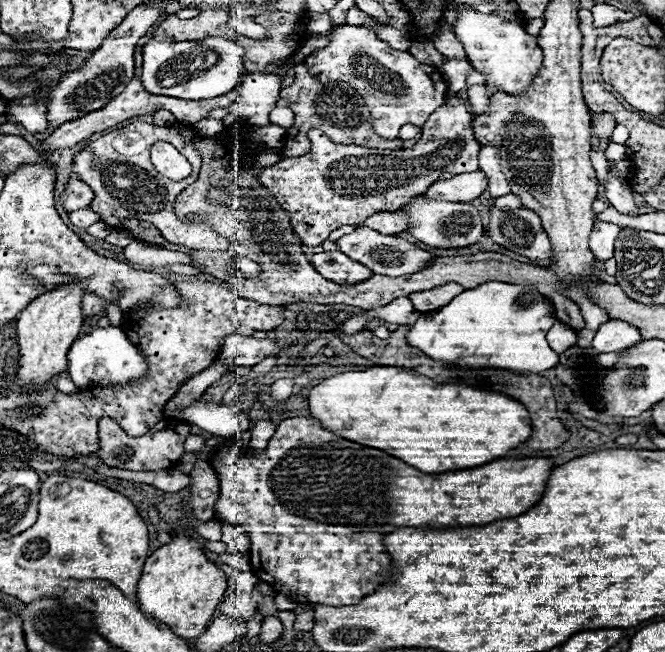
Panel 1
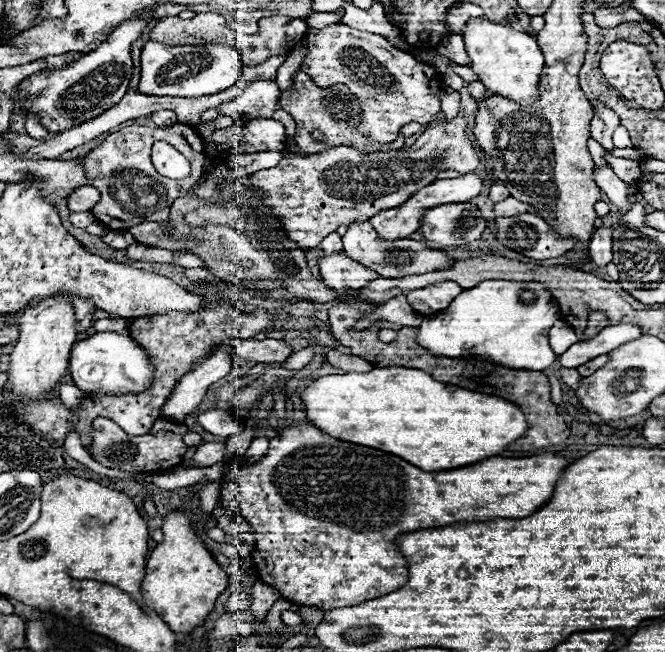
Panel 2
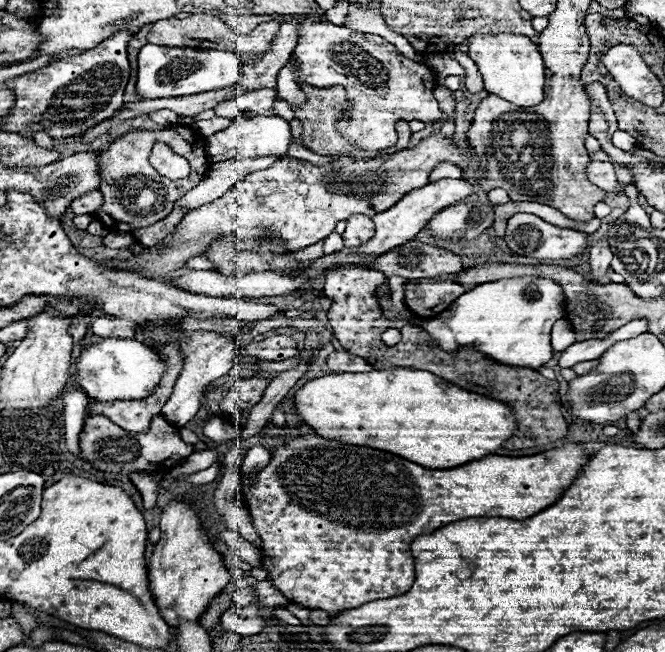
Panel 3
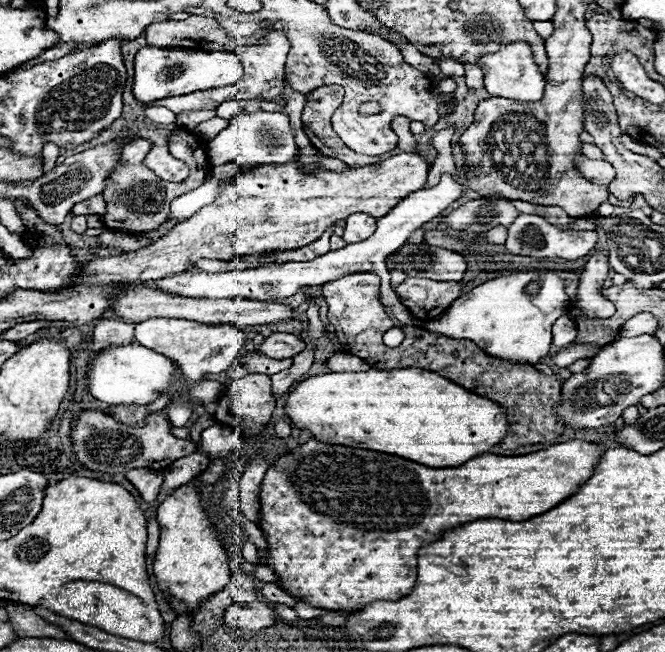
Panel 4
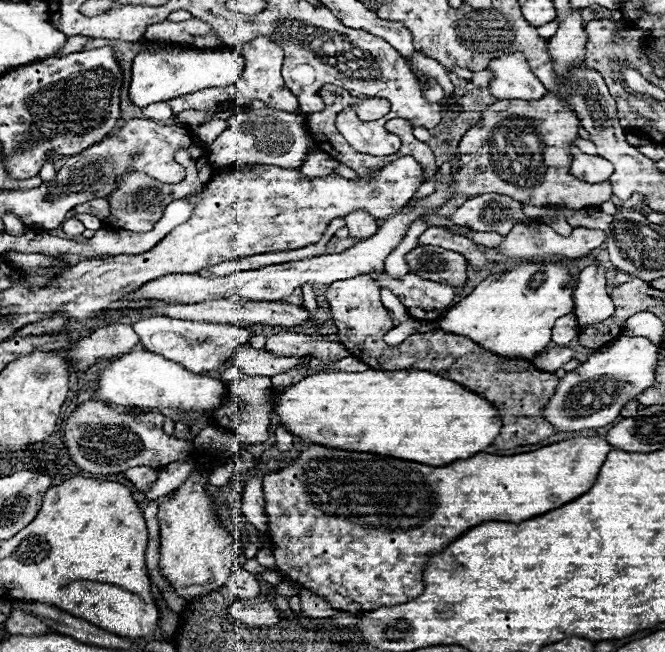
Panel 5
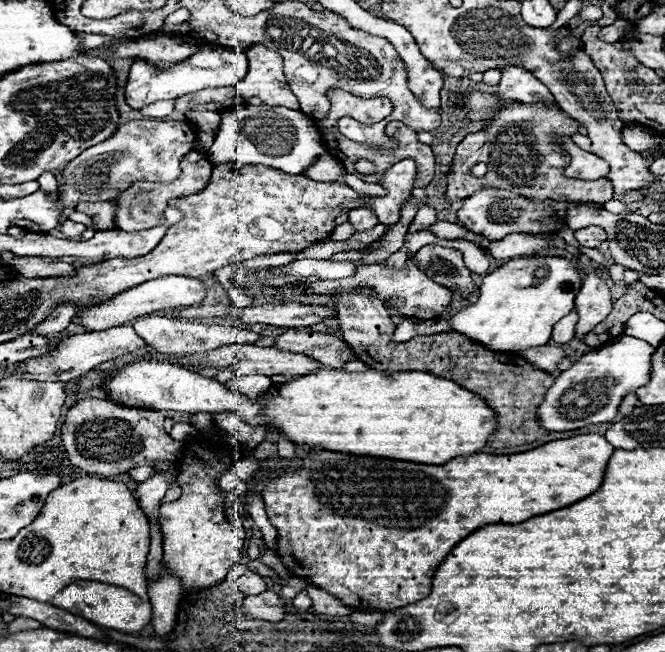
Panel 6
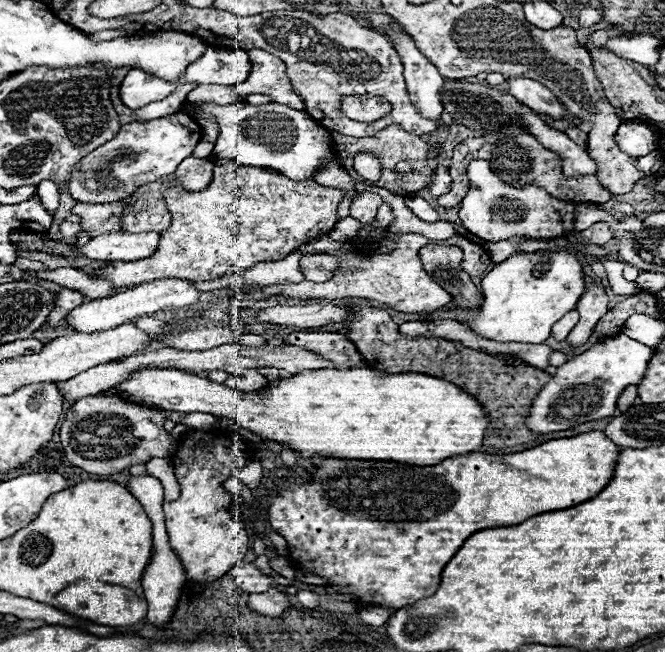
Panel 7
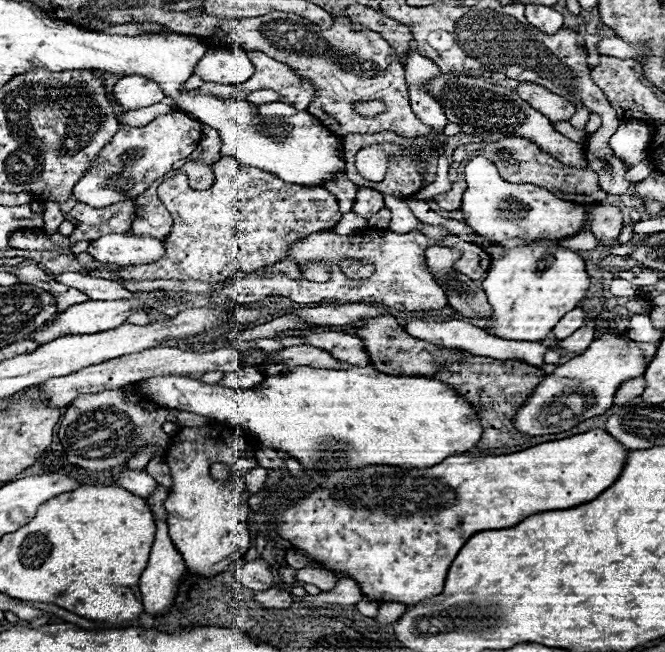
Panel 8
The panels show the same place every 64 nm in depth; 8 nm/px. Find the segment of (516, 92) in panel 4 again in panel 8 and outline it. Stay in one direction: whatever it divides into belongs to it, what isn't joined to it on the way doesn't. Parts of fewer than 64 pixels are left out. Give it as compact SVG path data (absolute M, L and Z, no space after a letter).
M520 82L514 92L520 98L524 98L524 102L528 102L532 108L540 110L540 114L544 114L550 122L570 120L572 114L576 112L576 108L568 100L552 94L550 90L534 82Z

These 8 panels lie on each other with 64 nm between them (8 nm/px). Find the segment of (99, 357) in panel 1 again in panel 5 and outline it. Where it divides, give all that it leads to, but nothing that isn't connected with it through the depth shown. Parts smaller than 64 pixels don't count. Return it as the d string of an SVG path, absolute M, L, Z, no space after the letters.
M144 348L110 358L98 374L96 394L104 402L124 408L172 408L172 410L216 410L228 400L226 384L208 376L188 372L184 366Z

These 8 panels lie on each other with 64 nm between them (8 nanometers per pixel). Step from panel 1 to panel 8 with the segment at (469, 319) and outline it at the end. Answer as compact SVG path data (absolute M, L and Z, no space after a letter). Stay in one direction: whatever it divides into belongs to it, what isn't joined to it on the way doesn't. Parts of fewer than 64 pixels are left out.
M510 248L504 258L494 260L482 290L488 296L492 314L486 320L486 330L498 338L540 342L556 326L556 322L574 310L586 296L590 286L584 260L568 248Z

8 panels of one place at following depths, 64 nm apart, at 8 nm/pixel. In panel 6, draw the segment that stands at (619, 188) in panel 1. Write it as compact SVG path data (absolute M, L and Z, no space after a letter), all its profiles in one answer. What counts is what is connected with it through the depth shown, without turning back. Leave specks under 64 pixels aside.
M562 138L560 144L564 146L564 150L570 154L572 162L568 166L568 178L584 178L584 180L598 180L604 178L610 170L608 162L604 162L602 158L598 158L596 154L584 152L580 150L572 138Z

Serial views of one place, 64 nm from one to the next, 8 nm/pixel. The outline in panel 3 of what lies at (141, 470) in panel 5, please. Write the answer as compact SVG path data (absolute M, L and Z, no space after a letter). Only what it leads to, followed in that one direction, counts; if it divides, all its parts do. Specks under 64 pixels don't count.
M132 472L130 480L136 484L136 488L142 492L144 498L144 508L154 508L156 506L156 494L158 494L158 484L162 480L162 474L150 474L150 472Z

